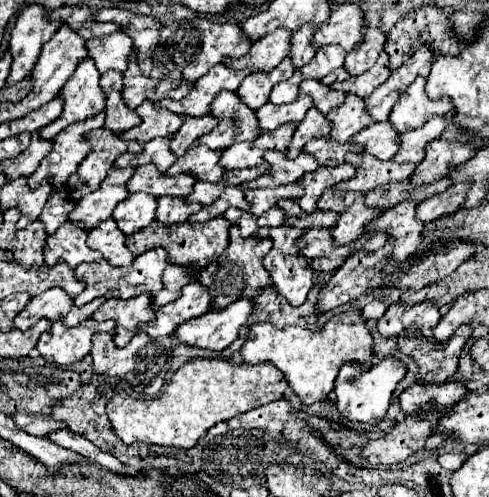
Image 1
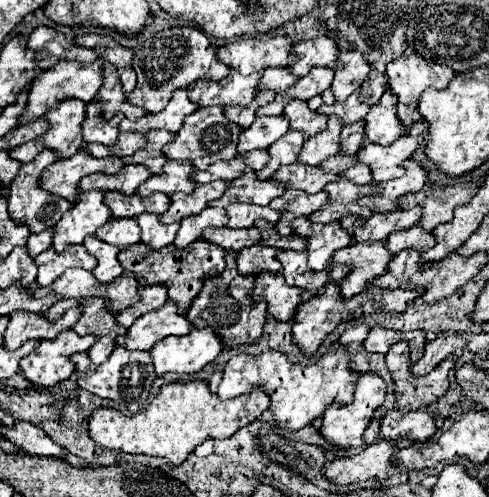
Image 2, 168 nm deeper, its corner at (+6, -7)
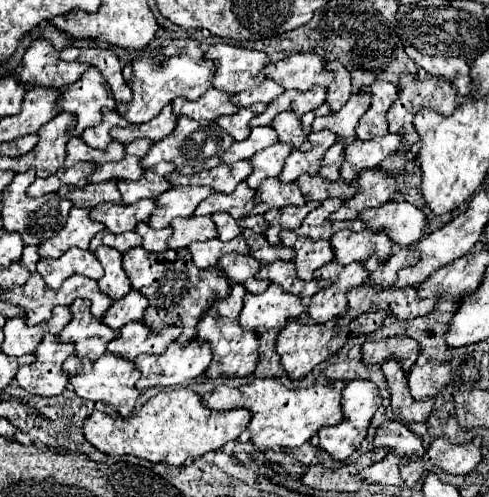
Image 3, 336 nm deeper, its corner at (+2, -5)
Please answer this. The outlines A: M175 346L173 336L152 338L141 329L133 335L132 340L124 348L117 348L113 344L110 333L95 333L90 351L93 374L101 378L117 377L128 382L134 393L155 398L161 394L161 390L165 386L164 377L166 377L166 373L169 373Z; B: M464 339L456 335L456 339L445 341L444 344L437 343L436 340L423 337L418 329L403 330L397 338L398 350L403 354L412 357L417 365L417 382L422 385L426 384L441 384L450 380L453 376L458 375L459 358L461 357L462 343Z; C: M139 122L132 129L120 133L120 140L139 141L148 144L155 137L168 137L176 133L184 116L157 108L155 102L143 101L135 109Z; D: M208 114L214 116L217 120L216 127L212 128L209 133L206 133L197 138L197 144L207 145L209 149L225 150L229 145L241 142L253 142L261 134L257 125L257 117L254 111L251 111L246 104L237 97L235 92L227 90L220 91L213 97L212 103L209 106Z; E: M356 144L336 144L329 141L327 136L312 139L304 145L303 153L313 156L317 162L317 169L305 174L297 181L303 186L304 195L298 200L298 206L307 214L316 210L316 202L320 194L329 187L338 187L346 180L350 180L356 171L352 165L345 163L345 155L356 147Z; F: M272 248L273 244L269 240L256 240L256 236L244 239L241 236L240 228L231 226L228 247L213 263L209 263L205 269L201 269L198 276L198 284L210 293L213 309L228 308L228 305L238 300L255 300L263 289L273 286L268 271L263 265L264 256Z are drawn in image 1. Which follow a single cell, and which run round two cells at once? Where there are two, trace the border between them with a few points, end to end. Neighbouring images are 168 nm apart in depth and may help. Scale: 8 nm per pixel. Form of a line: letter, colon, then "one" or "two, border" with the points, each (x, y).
A: one
B: one
C: one
D: one
E: two, border (344, 163), (342, 162), (334, 167), (317, 166)
F: one

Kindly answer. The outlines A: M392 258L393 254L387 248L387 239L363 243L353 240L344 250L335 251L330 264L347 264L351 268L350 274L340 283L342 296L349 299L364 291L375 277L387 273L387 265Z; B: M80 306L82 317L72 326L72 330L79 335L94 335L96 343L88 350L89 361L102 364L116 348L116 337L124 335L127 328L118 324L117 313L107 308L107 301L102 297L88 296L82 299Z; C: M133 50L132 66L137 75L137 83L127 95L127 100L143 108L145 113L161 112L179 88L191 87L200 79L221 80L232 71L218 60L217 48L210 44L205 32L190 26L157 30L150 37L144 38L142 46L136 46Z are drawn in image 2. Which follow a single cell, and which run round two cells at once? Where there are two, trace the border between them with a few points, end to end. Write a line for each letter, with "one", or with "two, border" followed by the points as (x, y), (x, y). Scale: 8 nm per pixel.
A: one
B: one
C: one

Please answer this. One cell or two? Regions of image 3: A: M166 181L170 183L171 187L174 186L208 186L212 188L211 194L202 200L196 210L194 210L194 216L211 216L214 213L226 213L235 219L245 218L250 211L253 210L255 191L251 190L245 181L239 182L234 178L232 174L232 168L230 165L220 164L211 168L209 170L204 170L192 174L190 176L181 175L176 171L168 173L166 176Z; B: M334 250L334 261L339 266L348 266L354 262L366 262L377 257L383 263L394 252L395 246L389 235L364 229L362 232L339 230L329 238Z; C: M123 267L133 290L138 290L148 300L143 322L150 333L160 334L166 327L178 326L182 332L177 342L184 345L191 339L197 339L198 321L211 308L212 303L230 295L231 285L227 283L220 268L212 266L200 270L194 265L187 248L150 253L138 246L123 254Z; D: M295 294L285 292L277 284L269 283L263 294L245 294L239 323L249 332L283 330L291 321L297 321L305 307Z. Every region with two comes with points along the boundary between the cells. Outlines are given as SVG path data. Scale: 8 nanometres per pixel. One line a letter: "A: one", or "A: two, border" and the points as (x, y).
A: two, border (238, 183), (230, 193), (213, 191)
B: one
C: one
D: one

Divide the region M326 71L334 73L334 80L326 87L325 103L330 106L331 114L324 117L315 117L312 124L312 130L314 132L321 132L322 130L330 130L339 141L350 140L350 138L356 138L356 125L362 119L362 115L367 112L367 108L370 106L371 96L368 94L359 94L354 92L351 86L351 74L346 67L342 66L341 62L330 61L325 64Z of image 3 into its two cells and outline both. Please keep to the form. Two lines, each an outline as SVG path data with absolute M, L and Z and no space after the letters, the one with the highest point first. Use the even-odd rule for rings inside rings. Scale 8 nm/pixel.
M330 61L325 64L326 71L334 73L334 80L326 87L325 103L330 106L330 112L339 112L354 91L351 86L351 74L341 62Z
M354 92L339 112L324 117L315 117L312 124L314 132L330 130L339 141L356 138L356 125L370 106L371 96Z

